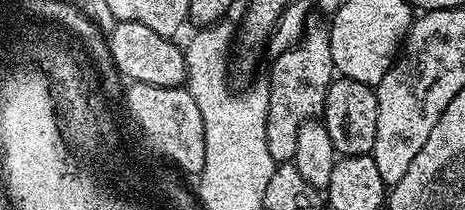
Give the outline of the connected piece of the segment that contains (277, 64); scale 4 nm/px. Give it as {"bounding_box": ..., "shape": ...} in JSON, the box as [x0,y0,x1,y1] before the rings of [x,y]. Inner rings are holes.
{"bounding_box":[265,18,336,165],"shape":[[[318,18],[307,21],[307,31],[289,50],[278,53],[271,64],[269,75],[269,118],[265,126],[265,142],[269,142],[269,154],[273,154],[276,165],[294,161],[297,154],[297,134],[301,134],[301,126],[307,120],[316,119],[323,111],[325,94],[329,90],[331,81],[336,75],[331,53],[331,34]]]}

